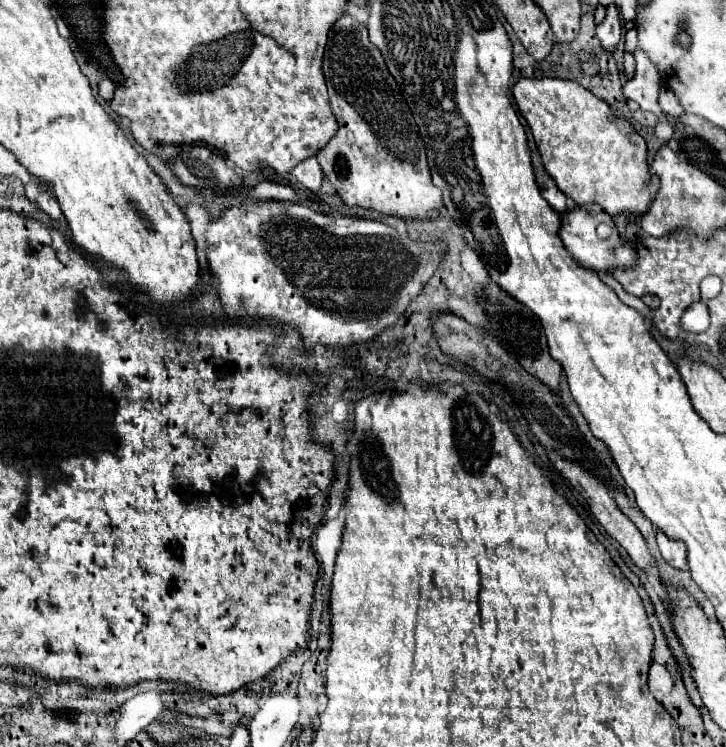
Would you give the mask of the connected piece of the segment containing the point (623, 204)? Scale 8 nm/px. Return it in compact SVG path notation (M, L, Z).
M520 79L514 85L514 99L532 129L548 175L554 177L558 189L564 191L578 207L594 203L612 217L620 213L638 217L648 211L648 205L652 205L652 201L656 199L660 183L656 175L650 173L646 141L638 131L628 133L628 121L616 117L606 101L598 99L582 85L566 79Z

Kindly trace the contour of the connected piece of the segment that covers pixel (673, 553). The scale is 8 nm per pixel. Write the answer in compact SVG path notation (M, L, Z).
M658 531L658 547L660 547L660 553L668 565L672 565L676 569L688 569L686 549L680 541L672 541L662 531Z

